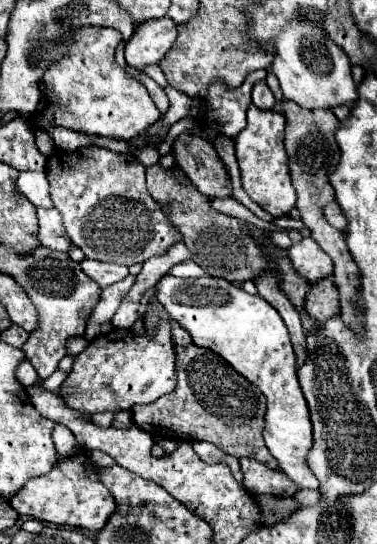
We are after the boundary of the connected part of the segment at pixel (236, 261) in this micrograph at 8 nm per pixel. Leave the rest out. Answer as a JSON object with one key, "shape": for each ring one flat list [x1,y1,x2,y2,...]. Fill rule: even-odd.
{"shape":[[155,164,147,168,147,190,157,202,169,206,173,224,183,234,183,242,193,254,193,262,199,264,207,274,225,278,229,282,245,282,257,278,267,268,267,258,263,256,257,242,245,230,241,230,239,220,215,212,211,208,211,200,199,194,191,182,175,182,171,170,163,170,159,164]]}

